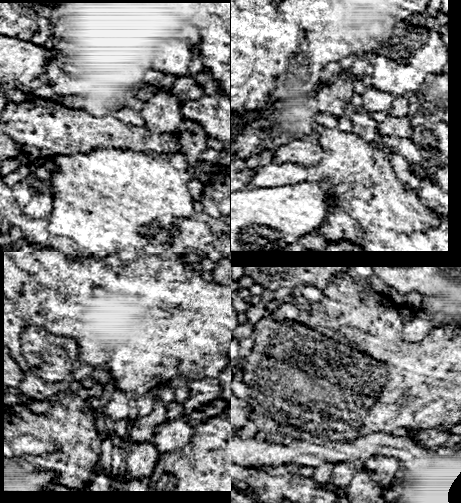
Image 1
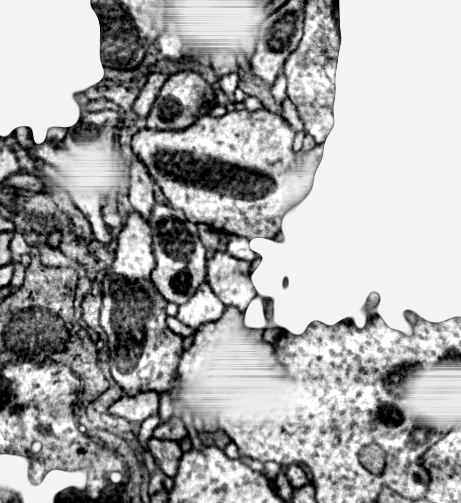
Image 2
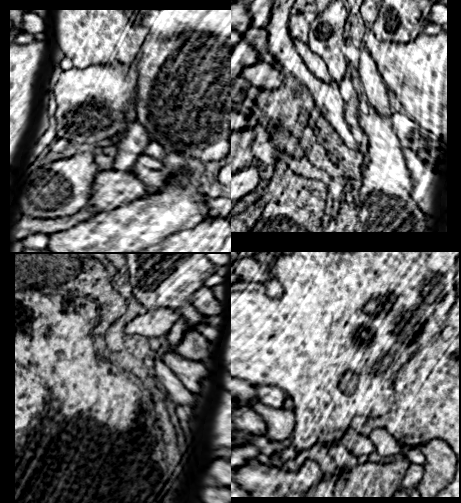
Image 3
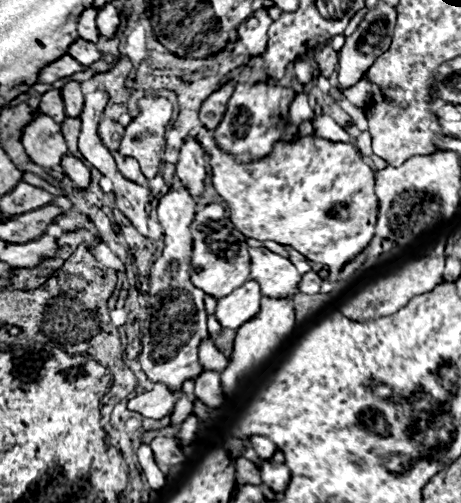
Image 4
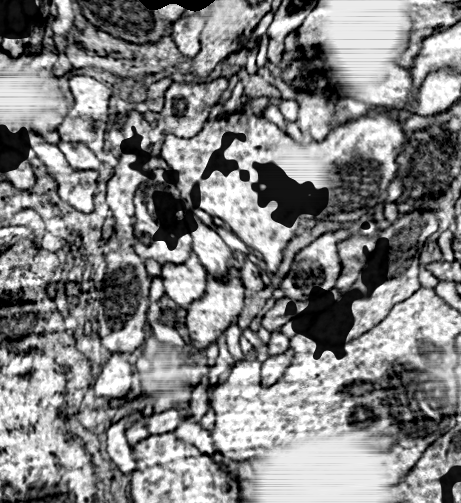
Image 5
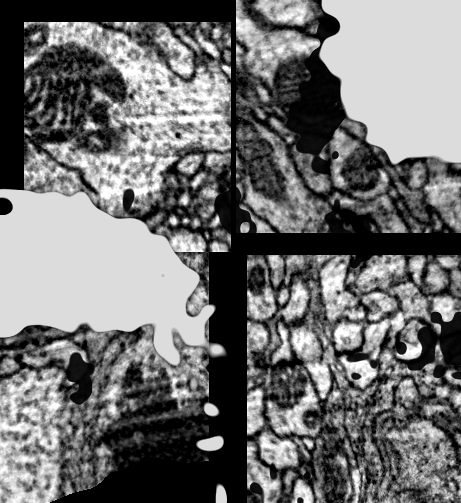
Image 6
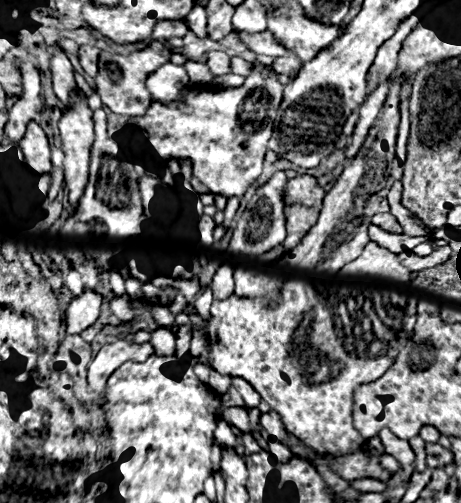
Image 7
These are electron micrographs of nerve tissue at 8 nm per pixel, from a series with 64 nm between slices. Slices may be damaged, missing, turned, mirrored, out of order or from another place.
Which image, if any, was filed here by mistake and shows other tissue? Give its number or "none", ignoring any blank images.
1

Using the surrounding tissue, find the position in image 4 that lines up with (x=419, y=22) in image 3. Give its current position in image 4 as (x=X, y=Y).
(x=280, y=122)

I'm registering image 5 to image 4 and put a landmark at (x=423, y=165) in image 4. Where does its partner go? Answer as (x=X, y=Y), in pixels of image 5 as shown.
(x=353, y=144)

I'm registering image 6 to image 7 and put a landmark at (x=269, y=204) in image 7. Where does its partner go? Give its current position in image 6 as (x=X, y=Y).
(x=354, y=154)

